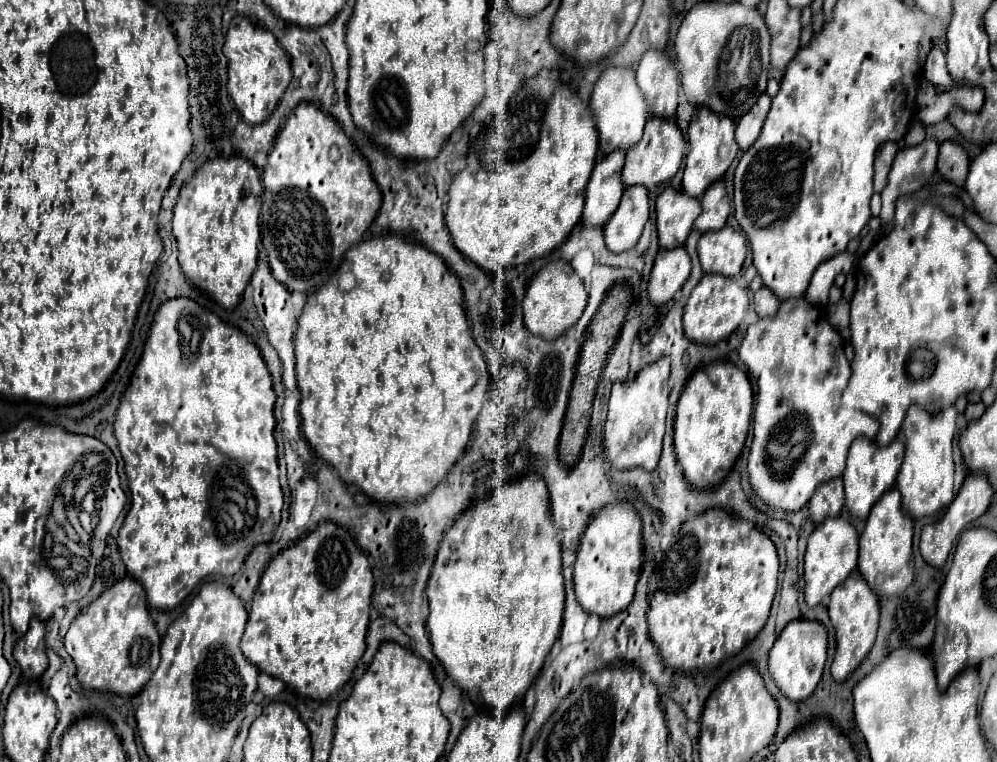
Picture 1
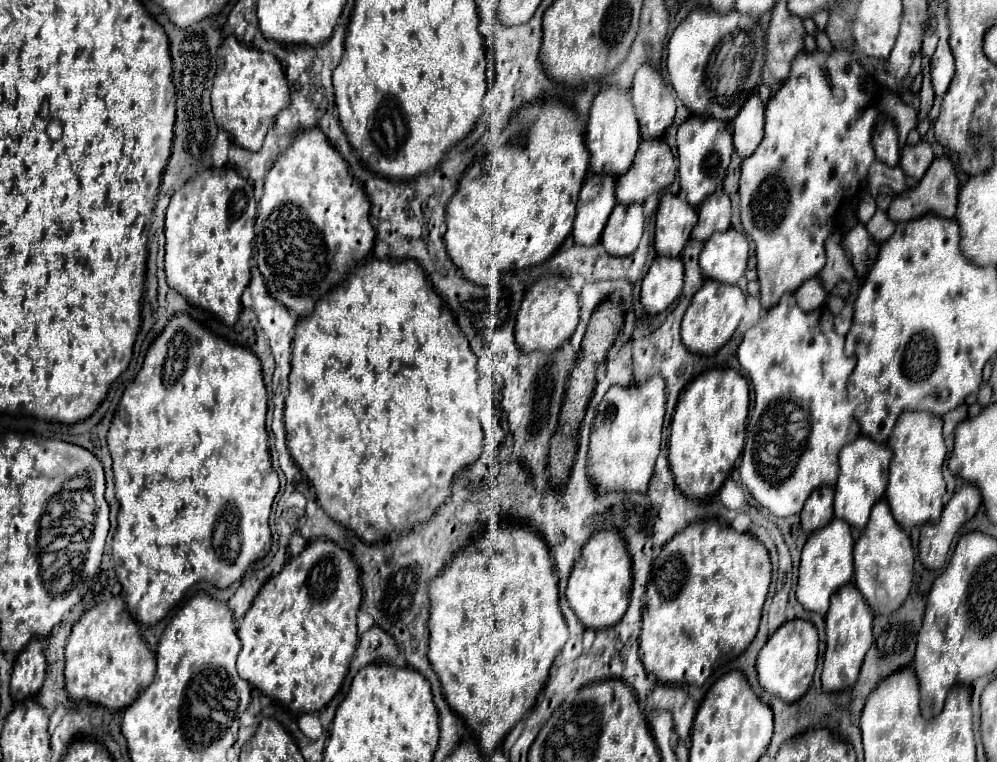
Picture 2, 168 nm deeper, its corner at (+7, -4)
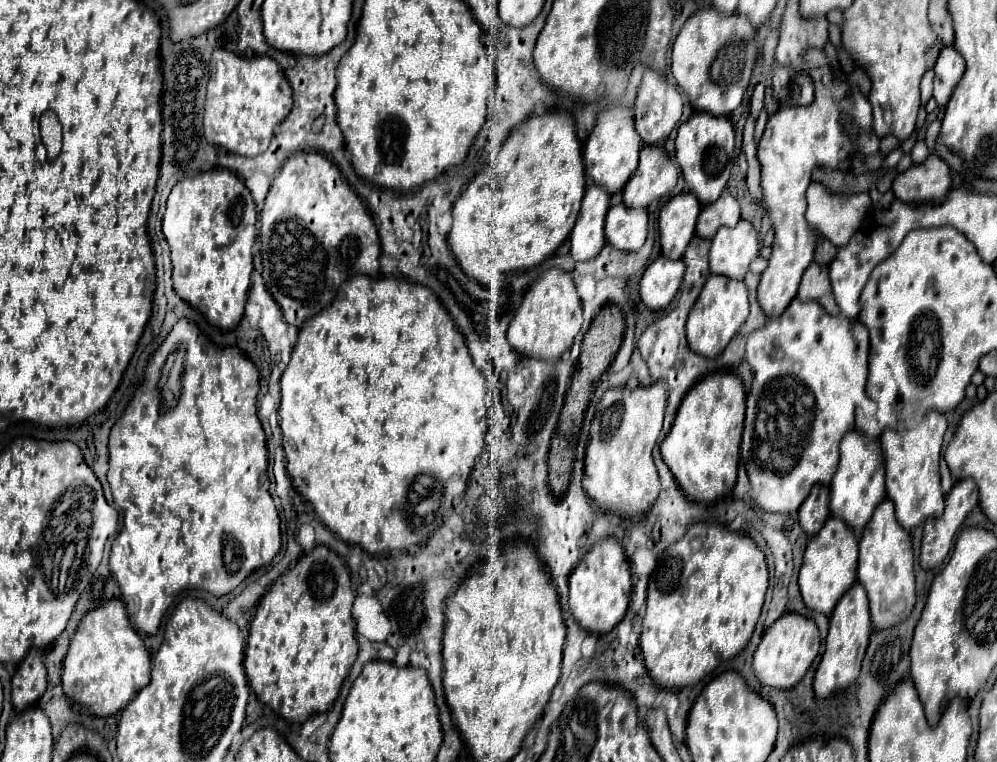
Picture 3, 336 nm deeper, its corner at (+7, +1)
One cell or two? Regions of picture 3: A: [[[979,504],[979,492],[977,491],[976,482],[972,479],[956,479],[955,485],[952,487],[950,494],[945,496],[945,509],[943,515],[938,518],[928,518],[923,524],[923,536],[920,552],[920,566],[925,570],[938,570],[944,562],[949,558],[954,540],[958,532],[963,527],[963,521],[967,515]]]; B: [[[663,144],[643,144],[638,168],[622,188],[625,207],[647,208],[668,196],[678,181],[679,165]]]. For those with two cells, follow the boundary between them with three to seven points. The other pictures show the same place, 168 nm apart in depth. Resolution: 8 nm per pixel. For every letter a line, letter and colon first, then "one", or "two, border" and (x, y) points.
A: one
B: one

